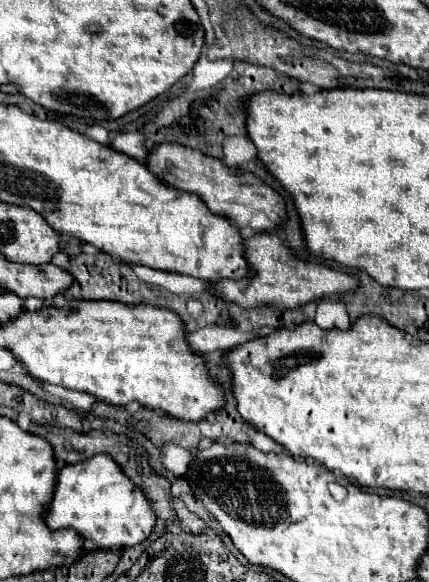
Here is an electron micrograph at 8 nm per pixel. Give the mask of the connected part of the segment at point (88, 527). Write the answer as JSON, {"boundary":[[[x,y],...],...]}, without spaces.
{"boundary":[[[95,455],[87,461],[59,469],[55,497],[45,523],[51,529],[75,529],[83,539],[97,543],[97,549],[123,549],[145,541],[157,521],[145,491],[139,489],[109,455]]]}

